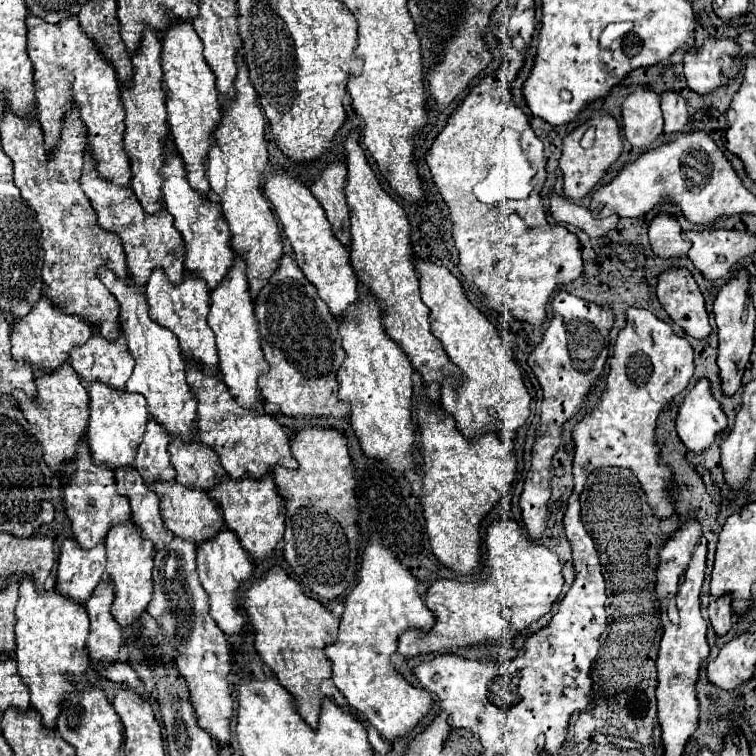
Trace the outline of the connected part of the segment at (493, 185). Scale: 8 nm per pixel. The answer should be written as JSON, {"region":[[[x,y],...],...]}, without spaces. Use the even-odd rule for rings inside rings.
{"region":[[[480,83],[472,87],[468,97],[462,99],[462,103],[448,117],[444,129],[436,135],[432,147],[428,149],[426,163],[434,185],[450,211],[452,239],[460,253],[460,271],[466,281],[476,285],[496,311],[510,311],[516,319],[540,325],[546,319],[546,303],[550,295],[562,285],[578,279],[582,273],[582,259],[578,253],[580,241],[566,227],[548,221],[540,197],[546,181],[544,165],[536,167],[538,173],[530,167],[524,153],[520,153],[522,147],[518,145],[518,133],[522,135],[522,147],[544,147],[530,129],[528,117],[514,105],[510,89],[502,85],[496,93],[492,93],[490,83]],[[528,179],[532,179],[532,191],[528,191]]]}

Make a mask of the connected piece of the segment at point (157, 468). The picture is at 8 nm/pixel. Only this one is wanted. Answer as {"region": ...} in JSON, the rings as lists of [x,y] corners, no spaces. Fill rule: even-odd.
{"region":[[[150,417],[134,461],[134,467],[148,483],[154,483],[156,479],[170,481],[176,477],[176,471],[170,465],[170,455],[166,451],[168,443],[170,433],[162,433],[162,425]]]}

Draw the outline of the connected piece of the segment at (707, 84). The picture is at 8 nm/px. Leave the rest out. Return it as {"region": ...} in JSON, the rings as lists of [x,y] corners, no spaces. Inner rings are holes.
{"region":[[[708,37],[702,47],[684,51],[684,77],[688,87],[696,93],[710,93],[712,89],[722,85],[720,57],[722,53],[736,57],[738,49],[740,47],[734,39]]]}

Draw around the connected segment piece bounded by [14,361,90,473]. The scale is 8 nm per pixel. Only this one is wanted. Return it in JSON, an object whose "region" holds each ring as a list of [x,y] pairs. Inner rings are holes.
{"region":[[[68,361],[54,369],[54,373],[38,375],[34,381],[38,387],[38,401],[30,401],[24,393],[14,393],[14,399],[18,401],[24,417],[30,421],[34,437],[42,443],[44,461],[54,473],[60,473],[62,463],[74,457],[78,437],[82,437],[88,429],[88,391]]]}

